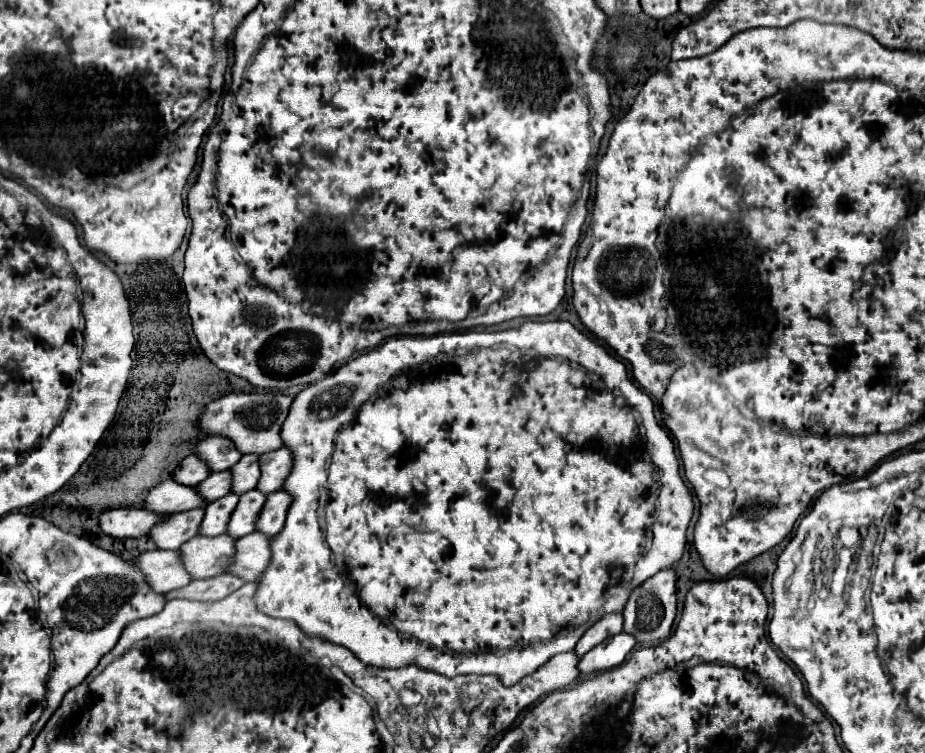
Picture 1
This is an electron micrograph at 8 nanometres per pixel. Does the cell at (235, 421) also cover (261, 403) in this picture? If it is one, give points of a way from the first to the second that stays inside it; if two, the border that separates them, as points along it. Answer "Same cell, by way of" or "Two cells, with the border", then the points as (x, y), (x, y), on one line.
Same cell, by way of (249, 410)

